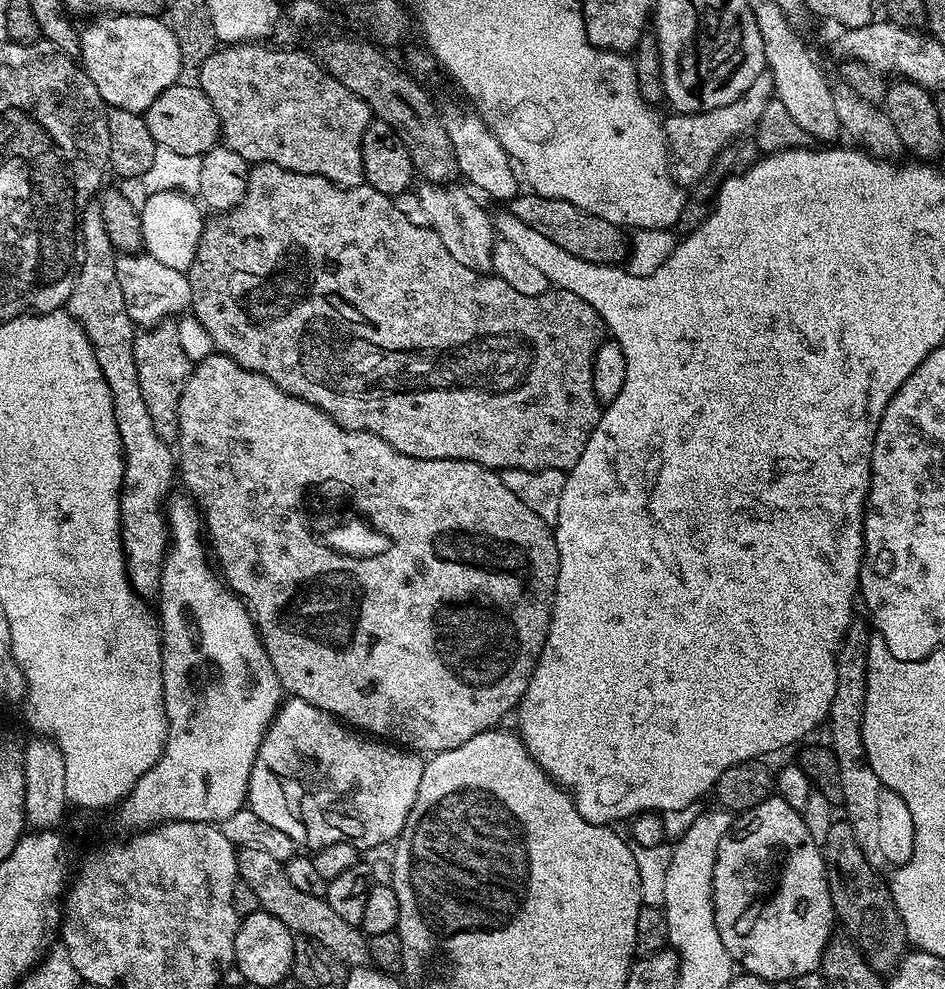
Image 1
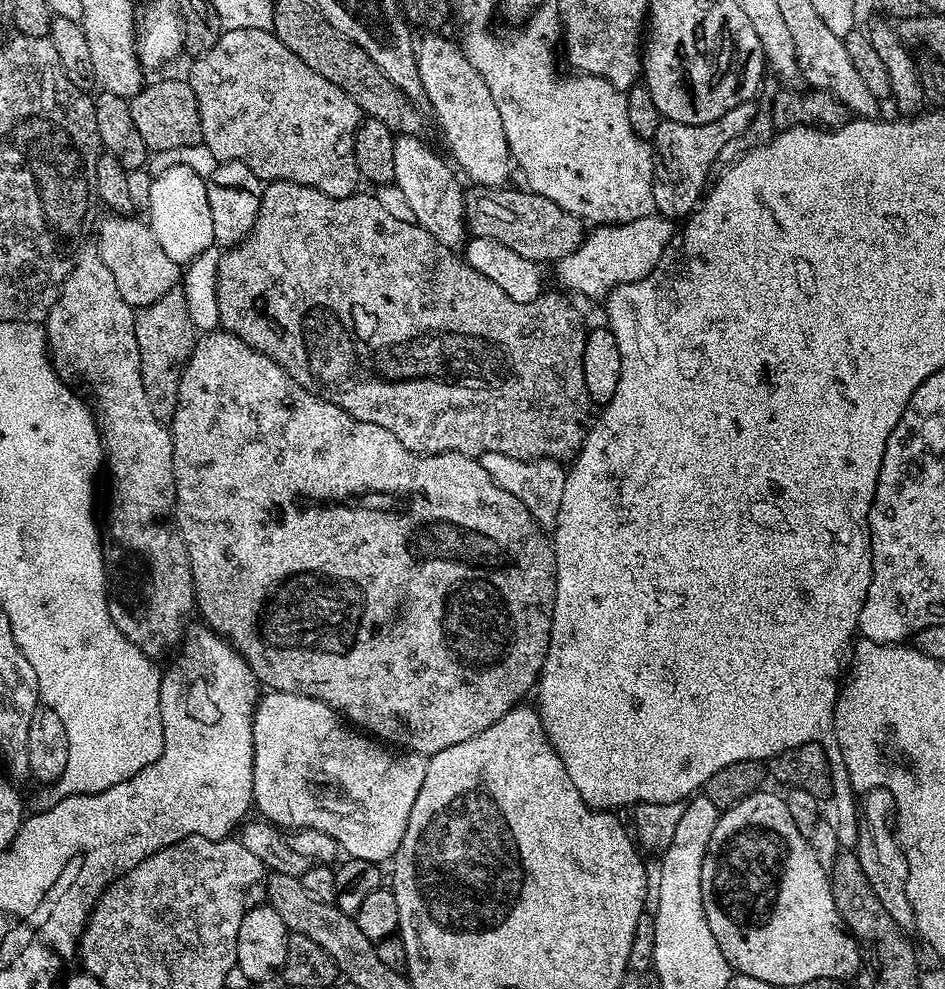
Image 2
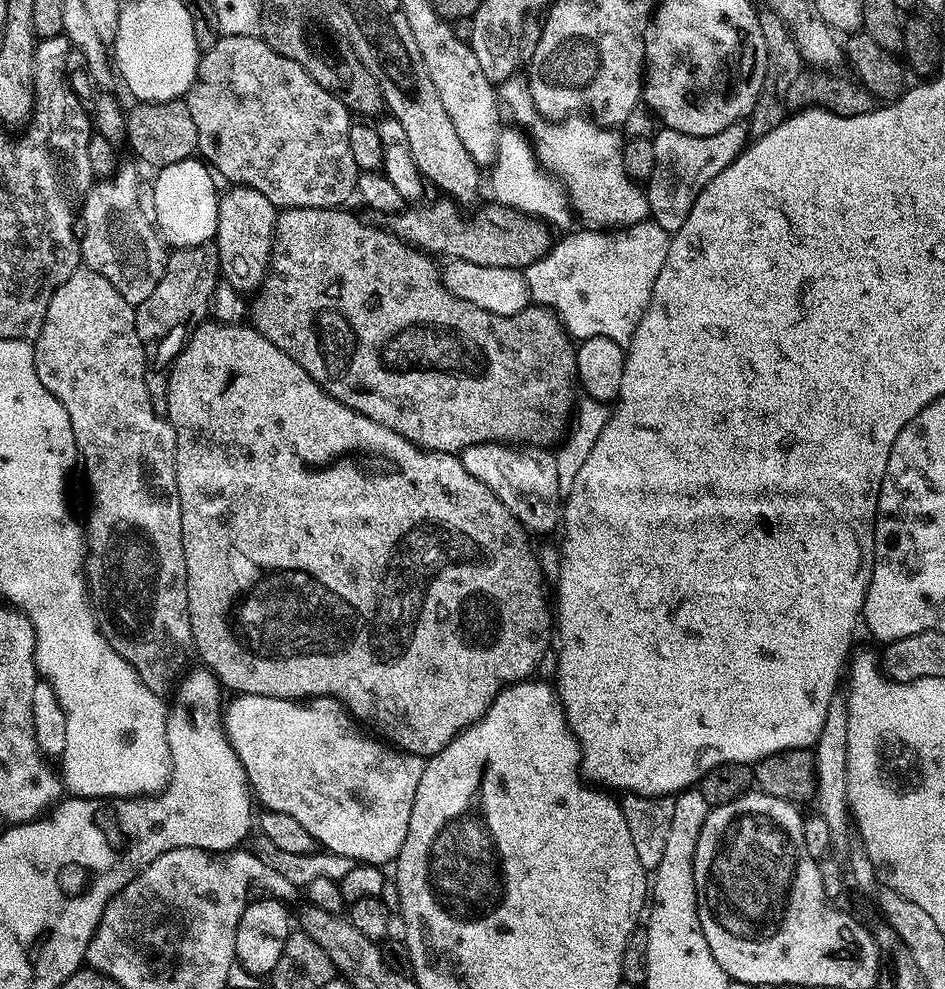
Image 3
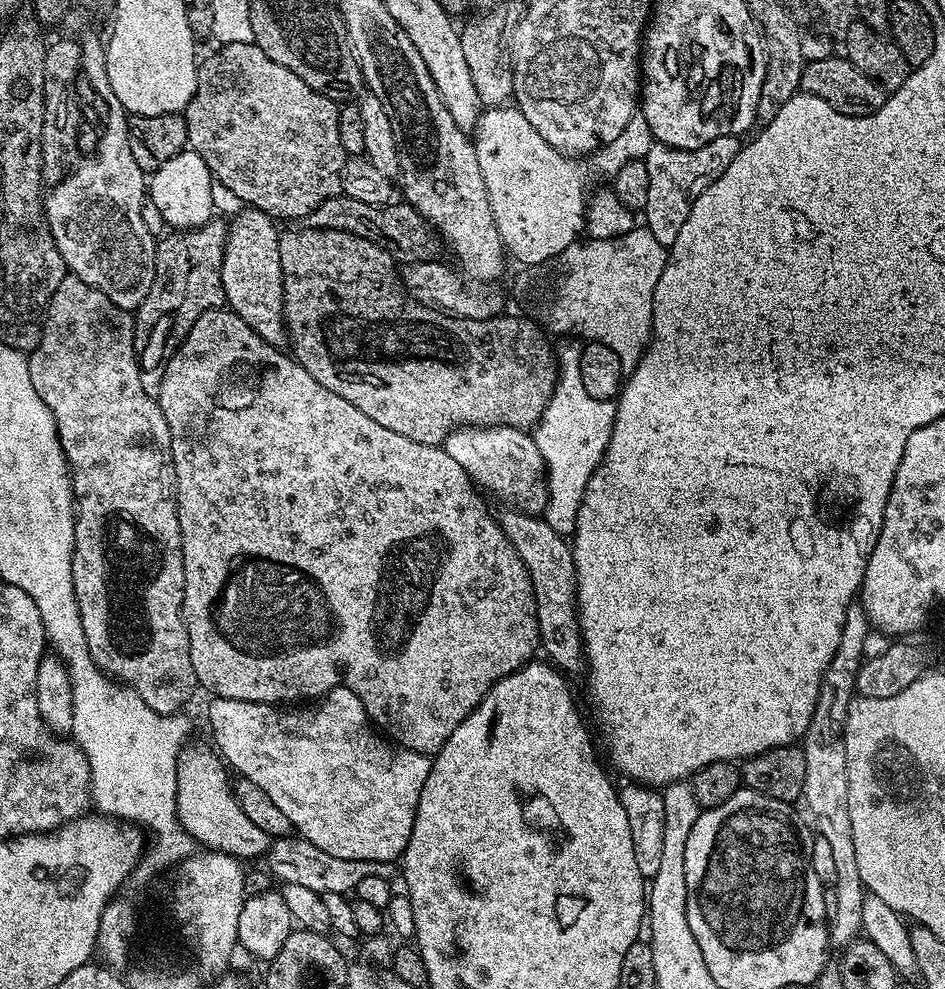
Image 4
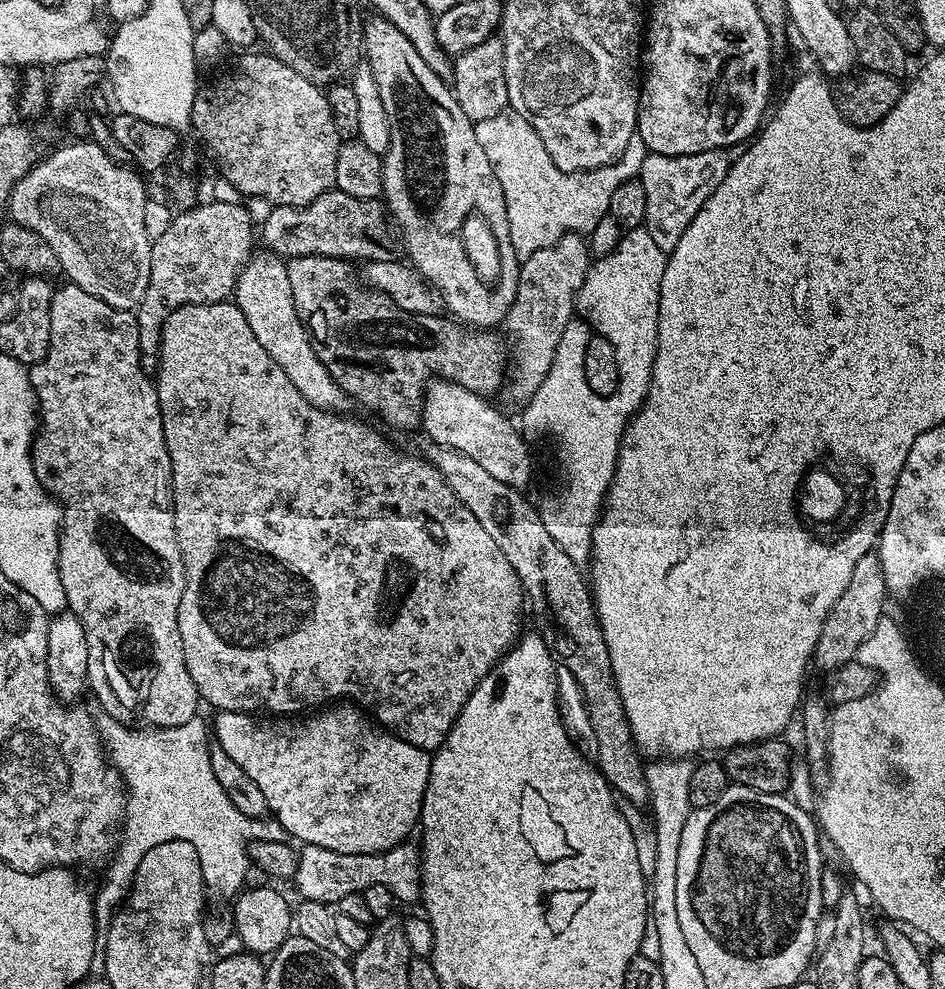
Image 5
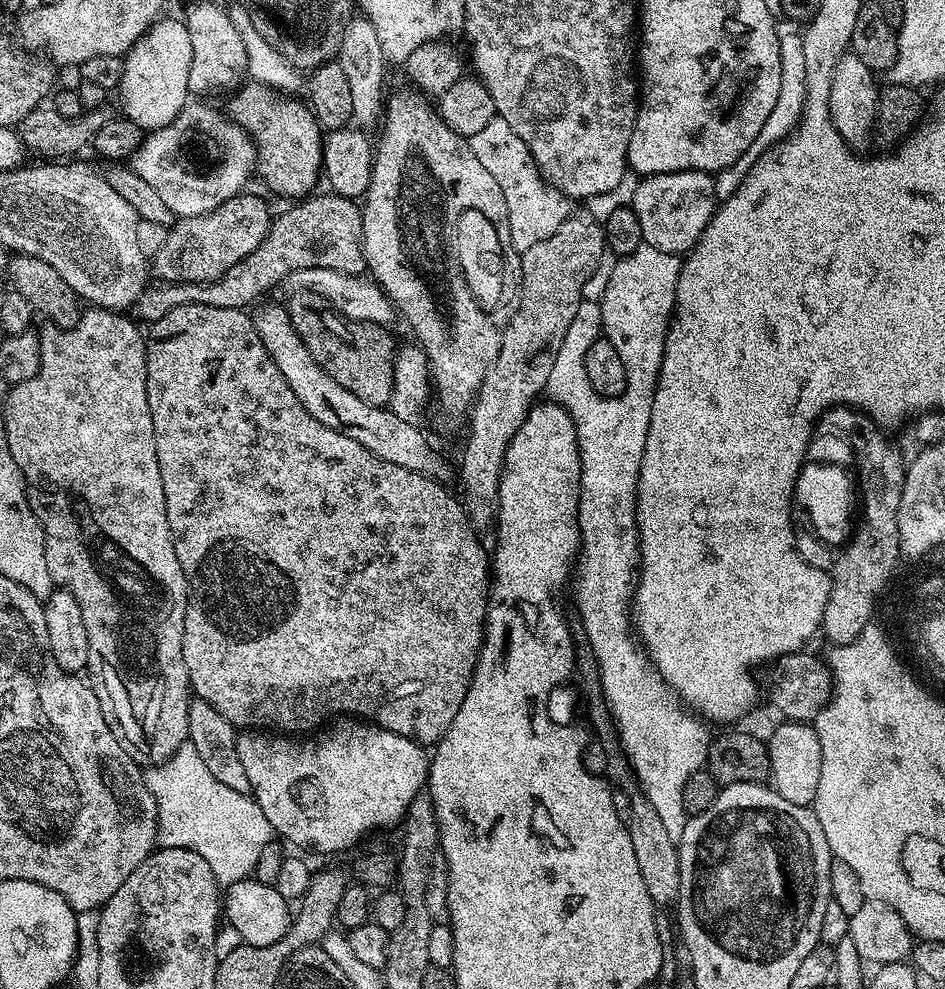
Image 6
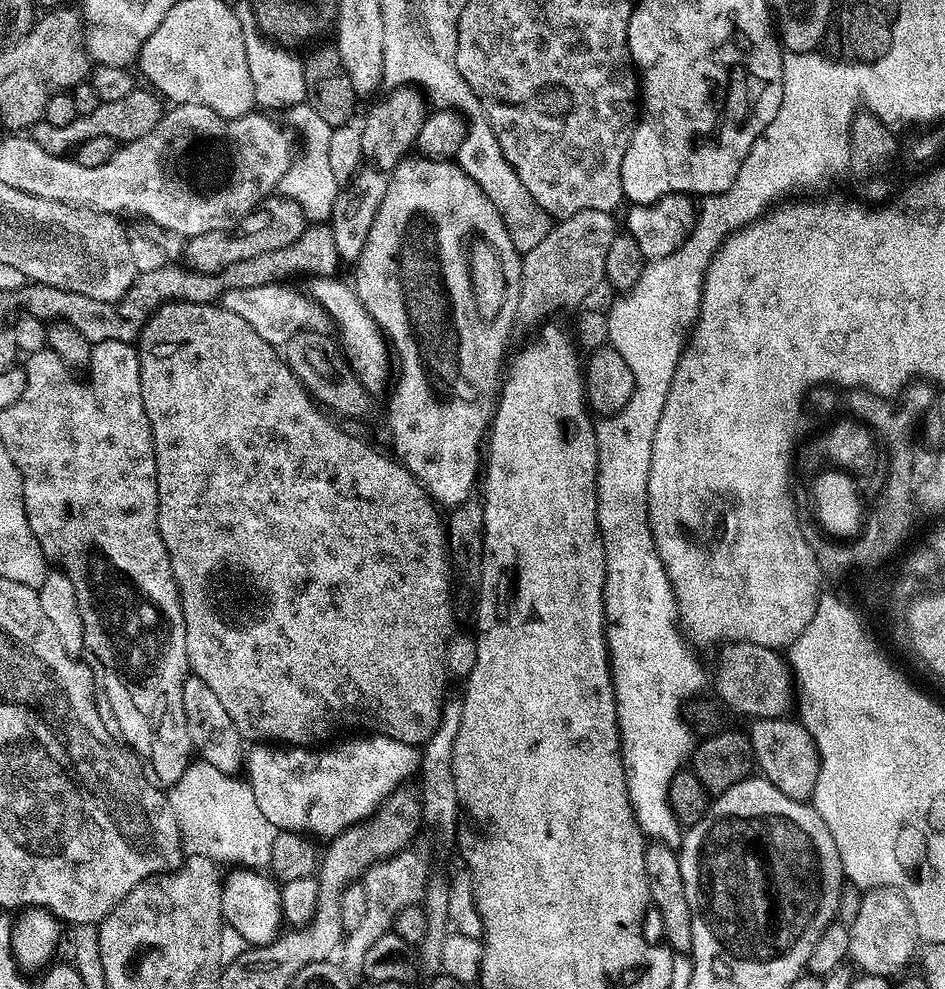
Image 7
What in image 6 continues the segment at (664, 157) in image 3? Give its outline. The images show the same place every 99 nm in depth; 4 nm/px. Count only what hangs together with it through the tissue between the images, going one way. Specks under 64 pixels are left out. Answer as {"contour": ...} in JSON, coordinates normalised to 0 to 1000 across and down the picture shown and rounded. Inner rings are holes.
{"contour":[[[710,174],[678,181],[667,209],[673,215],[675,229],[679,229],[681,246],[707,258],[731,255],[758,215],[757,188],[757,181],[748,174]]]}

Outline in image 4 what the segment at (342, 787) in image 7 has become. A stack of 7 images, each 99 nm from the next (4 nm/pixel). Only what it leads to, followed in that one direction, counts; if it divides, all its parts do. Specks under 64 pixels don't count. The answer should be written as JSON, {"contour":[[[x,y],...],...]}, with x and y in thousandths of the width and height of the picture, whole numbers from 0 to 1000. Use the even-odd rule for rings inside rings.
{"contour":[[[363,694],[350,696],[346,704],[335,707],[329,714],[293,714],[243,706],[229,706],[223,710],[220,732],[229,747],[228,759],[242,778],[251,777],[257,788],[269,791],[269,795],[277,795],[286,811],[307,827],[310,838],[321,848],[358,868],[398,870],[408,874],[426,867],[434,851],[434,839],[438,839],[447,795],[451,795],[457,769],[433,756],[416,754],[399,743],[375,698]]]}

